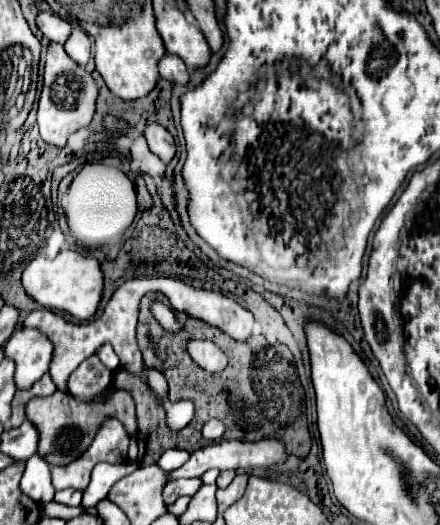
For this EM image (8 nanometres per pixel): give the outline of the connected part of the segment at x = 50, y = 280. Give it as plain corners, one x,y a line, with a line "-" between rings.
61,251
55,259
35,257
23,271
23,285
29,297
43,307
57,313
69,313
71,317
85,321
95,315
103,297
103,271
95,257
81,255
79,251

